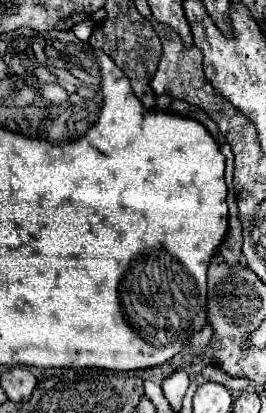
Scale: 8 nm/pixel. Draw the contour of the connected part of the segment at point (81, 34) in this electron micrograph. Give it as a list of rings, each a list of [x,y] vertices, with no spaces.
[[[87,17],[87,19],[83,19],[81,23],[77,23],[75,25],[75,29],[73,29],[73,33],[81,39],[81,41],[87,41],[89,37],[91,37],[91,31],[93,31],[93,25],[95,25],[95,21],[91,19],[91,17]]]

